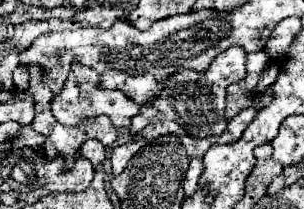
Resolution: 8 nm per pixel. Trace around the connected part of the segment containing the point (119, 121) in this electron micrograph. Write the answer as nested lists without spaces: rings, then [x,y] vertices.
[[[73,65],[69,71],[69,77],[61,89],[59,95],[53,97],[51,101],[51,113],[53,117],[63,123],[63,125],[77,125],[79,121],[83,121],[85,117],[95,117],[95,115],[107,115],[115,129],[127,127],[131,125],[131,117],[135,117],[139,113],[139,103],[135,103],[133,99],[129,99],[127,95],[123,95],[121,91],[109,91],[109,89],[99,89],[99,75],[93,69],[87,69],[83,65]]]

